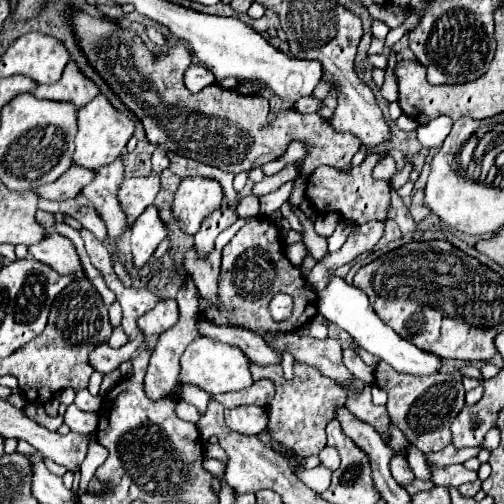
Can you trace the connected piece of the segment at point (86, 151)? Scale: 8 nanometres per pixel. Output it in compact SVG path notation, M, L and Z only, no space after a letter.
M98 94L92 102L88 102L78 110L78 134L74 140L76 150L72 160L76 166L96 172L98 168L108 166L108 162L114 162L122 154L132 134L134 134L134 122L124 114L120 114L116 108L112 108L110 102L102 94Z

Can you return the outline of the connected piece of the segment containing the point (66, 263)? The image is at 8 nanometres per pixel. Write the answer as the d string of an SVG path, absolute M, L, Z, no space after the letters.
M50 232L44 240L40 240L38 244L28 246L28 254L30 258L48 264L50 268L54 268L60 274L76 274L76 278L82 278L82 266L80 266L80 258L72 246L72 242L64 236L60 236L58 232Z

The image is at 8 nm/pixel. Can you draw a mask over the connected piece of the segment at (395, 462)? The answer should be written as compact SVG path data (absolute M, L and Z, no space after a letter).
M394 456L390 460L390 472L392 472L392 476L394 476L394 480L398 484L408 484L414 478L414 474L412 474L412 470L408 466L408 460L402 458L402 456Z

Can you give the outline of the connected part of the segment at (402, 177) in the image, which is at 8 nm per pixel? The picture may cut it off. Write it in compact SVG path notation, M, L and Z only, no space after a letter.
M406 160L406 164L404 164L404 168L402 170L398 170L394 176L392 176L392 180L390 180L391 185L395 189L400 189L403 185L408 182L408 174L412 172L412 162L410 160Z

